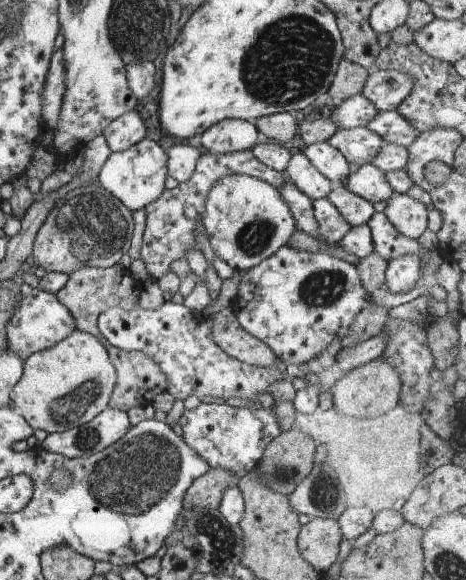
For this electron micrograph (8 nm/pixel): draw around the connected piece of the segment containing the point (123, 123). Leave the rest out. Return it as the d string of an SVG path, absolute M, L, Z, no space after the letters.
M136 111L123 114L105 128L103 136L110 152L122 152L147 137L147 128Z

